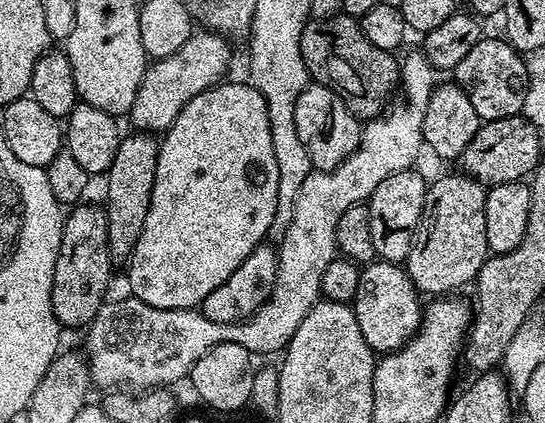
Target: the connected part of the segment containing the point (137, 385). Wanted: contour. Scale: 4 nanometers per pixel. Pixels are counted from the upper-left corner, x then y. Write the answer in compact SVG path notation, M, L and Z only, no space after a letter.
M421 52L410 54L400 62L400 98L402 94L402 102L395 101L385 112L378 115L376 118L371 118L365 123L363 132L361 134L362 143L358 145L358 149L353 150L350 155L337 166L335 170L314 170L304 180L304 188L300 188L300 196L296 200L296 204L292 208L292 220L288 224L286 230L281 231L280 238L282 243L277 243L276 249L278 252L278 271L276 272L276 280L274 281L274 290L266 297L266 302L260 304L260 308L255 314L245 318L242 322L213 322L208 320L208 316L202 314L201 309L195 308L193 310L169 310L168 308L152 308L152 304L144 304L140 299L133 296L125 296L126 298L118 298L107 300L102 303L100 312L96 312L93 322L90 323L86 334L86 350L84 349L84 357L89 363L90 380L95 387L106 386L102 388L129 388L134 392L145 392L155 388L170 388L173 387L173 382L178 382L189 375L191 368L196 364L196 360L200 360L200 356L204 356L204 352L211 350L216 344L221 342L231 342L232 344L240 344L252 356L258 354L274 354L285 351L286 346L292 340L292 336L296 332L296 328L300 328L300 320L304 320L304 316L308 316L308 312L320 300L322 293L322 277L324 271L328 269L328 264L332 264L332 260L338 254L338 245L336 244L336 224L340 224L340 216L344 216L344 212L348 212L350 206L356 206L365 203L372 196L372 192L376 192L376 188L380 184L380 180L388 180L388 176L392 176L401 170L409 170L415 165L414 161L418 158L418 153L424 150L424 143L422 140L422 129L424 128L424 112L428 112L428 100L432 96L436 85L436 71L434 66L430 63L429 58Z

